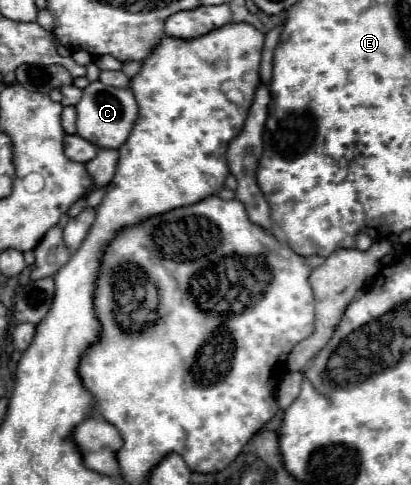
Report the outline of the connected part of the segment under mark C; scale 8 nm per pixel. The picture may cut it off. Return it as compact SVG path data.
M93 81L87 89L83 89L83 97L75 109L77 109L77 135L91 141L99 149L119 149L127 141L139 115L137 101L129 89L107 87L101 81Z

